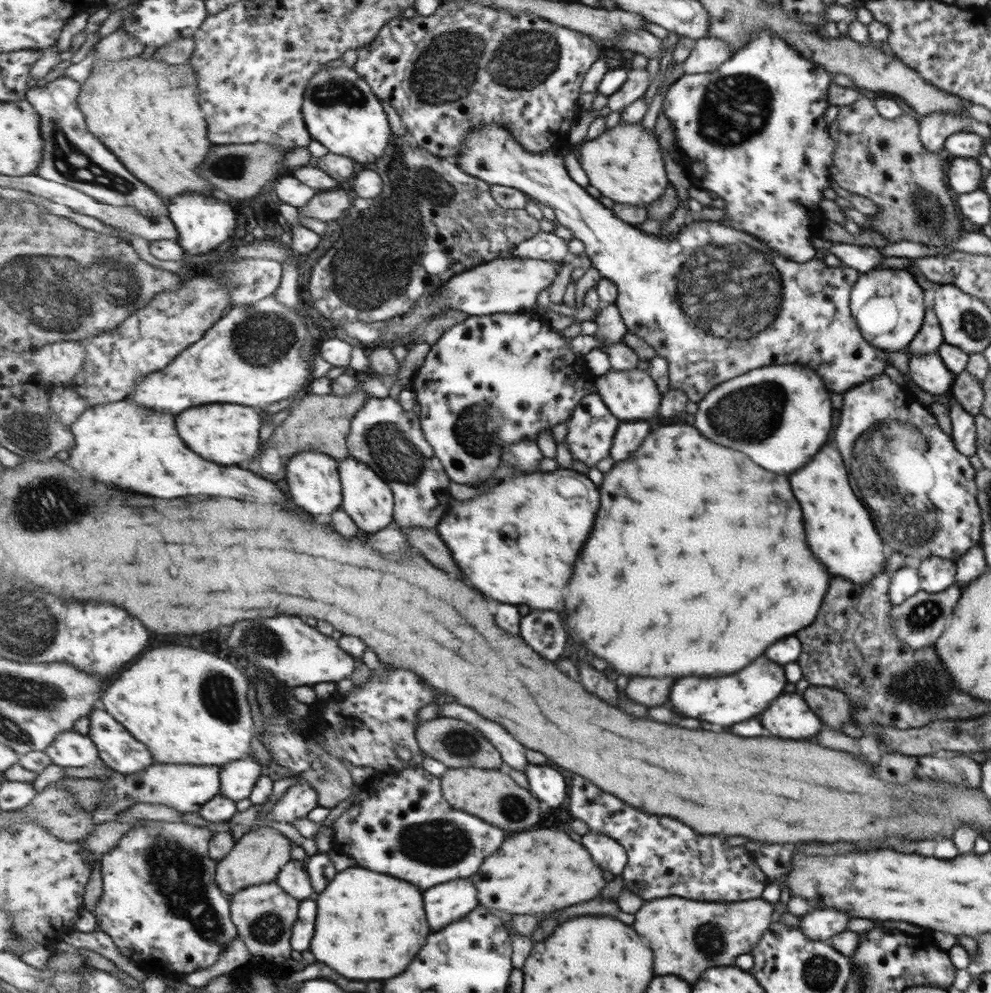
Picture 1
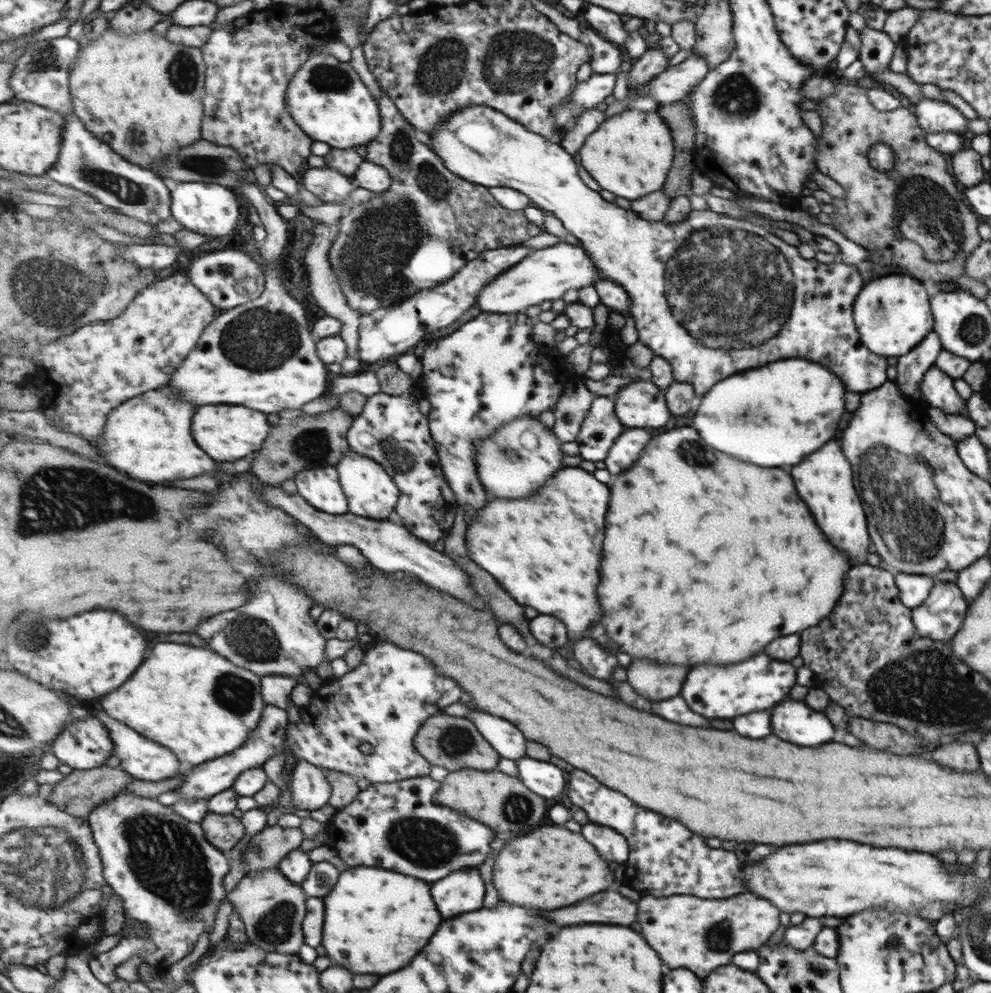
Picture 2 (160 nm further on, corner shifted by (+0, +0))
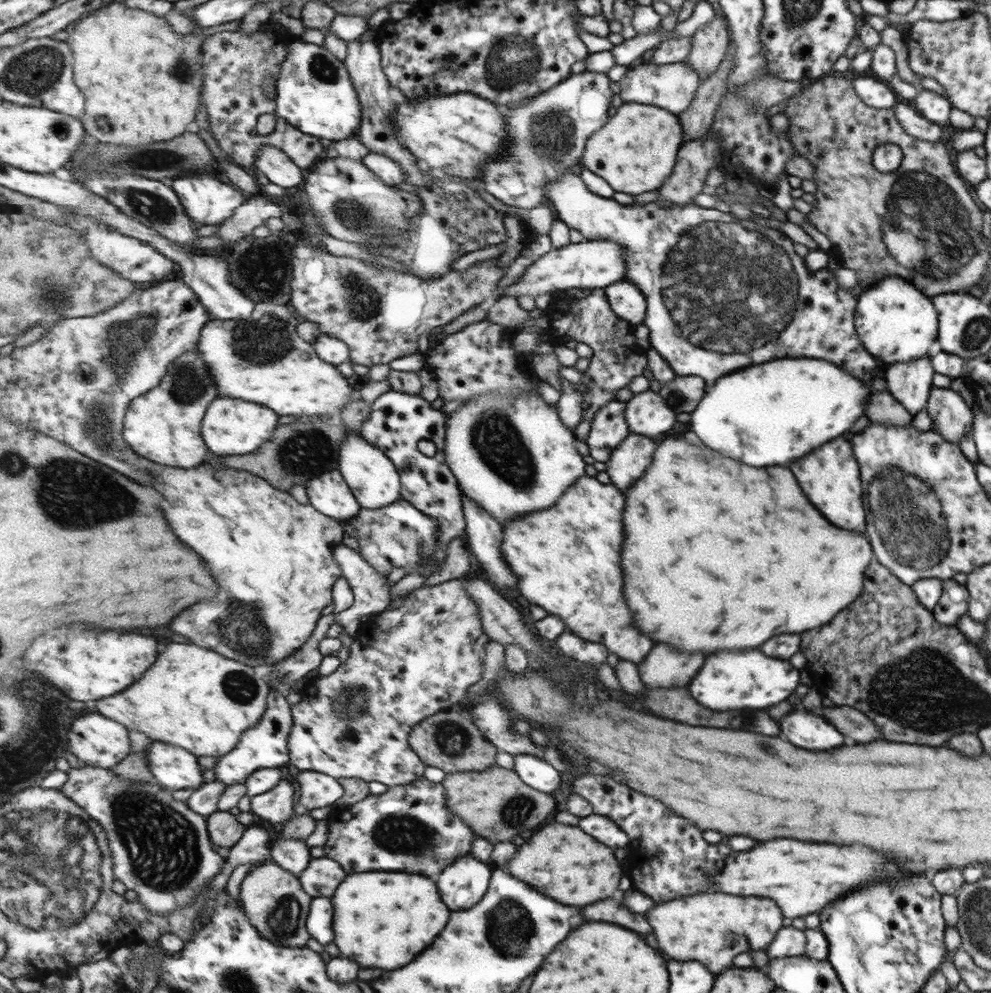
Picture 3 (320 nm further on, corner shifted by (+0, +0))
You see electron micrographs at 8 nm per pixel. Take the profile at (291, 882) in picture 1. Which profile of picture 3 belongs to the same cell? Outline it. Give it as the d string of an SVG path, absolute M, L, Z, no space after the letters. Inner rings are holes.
M275 840L271 846L271 851L273 861L297 876L312 861L309 846L301 840Z

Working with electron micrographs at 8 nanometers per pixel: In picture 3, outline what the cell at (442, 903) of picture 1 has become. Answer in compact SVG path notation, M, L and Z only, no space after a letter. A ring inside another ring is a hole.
M473 856L457 859L437 880L441 898L453 910L475 907L488 894L493 871L485 861Z

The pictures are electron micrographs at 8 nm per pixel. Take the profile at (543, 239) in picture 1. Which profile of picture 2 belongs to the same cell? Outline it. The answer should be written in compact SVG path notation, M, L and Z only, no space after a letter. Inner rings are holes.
M521 245L486 251L476 260L469 261L447 282L413 294L404 303L395 303L373 312L362 314L359 327L359 350L357 358L365 363L386 362L391 356L409 353L412 349L427 341L427 337L436 330L457 322L467 310L478 304L479 295L487 285L498 276L531 256L531 250Z

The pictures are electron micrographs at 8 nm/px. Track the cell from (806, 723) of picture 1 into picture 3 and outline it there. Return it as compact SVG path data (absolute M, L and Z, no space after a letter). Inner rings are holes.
M808 710L787 714L781 720L779 730L787 736L791 744L797 744L797 748L829 750L843 744L844 736L836 726Z

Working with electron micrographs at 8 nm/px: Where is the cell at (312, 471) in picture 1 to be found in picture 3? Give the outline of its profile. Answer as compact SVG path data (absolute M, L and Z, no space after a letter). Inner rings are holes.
M339 469L315 476L304 487L313 508L331 518L347 521L361 512L361 504Z

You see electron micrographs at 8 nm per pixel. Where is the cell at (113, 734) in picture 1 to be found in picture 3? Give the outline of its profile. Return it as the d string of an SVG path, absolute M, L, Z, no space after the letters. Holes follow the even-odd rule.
M160 741L147 747L149 768L155 776L155 782L173 790L199 788L204 785L203 770L199 766L196 754Z

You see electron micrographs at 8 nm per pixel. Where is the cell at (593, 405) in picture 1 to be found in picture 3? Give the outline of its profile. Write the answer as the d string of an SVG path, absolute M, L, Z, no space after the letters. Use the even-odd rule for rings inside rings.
M611 400L592 417L591 430L585 443L589 456L595 461L607 462L611 451L630 432L624 419L625 410L627 410L625 402Z

